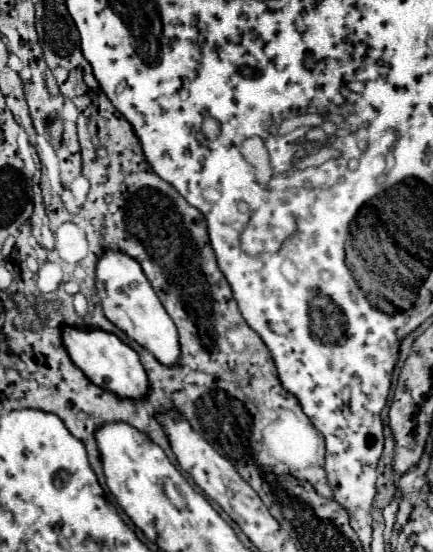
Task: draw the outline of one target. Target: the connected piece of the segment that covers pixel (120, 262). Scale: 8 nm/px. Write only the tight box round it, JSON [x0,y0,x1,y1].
[96,248,180,366]

